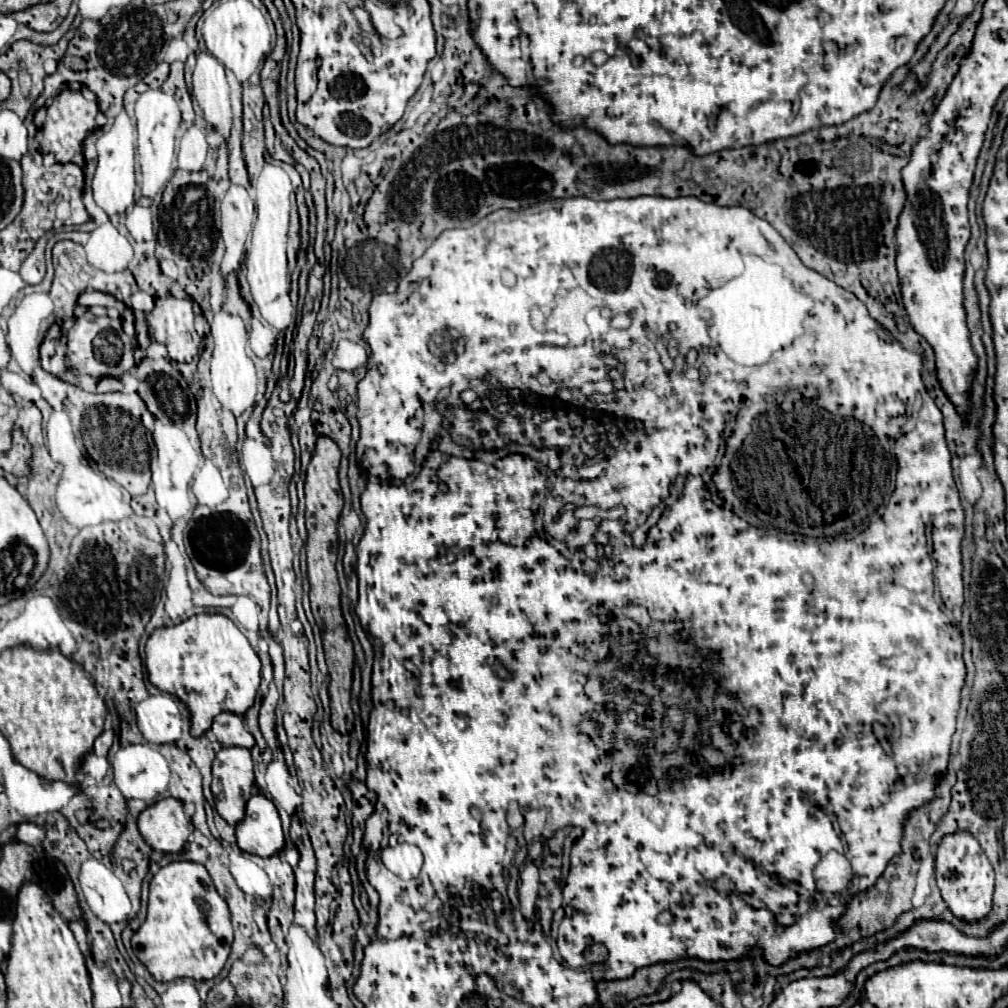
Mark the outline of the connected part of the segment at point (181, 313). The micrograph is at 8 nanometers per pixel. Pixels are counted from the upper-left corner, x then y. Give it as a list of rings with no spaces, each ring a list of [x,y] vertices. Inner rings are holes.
[[[165,297],[157,299],[153,311],[147,315],[151,335],[163,343],[169,357],[179,363],[191,363],[199,353],[201,339],[195,331],[195,315],[191,301]]]

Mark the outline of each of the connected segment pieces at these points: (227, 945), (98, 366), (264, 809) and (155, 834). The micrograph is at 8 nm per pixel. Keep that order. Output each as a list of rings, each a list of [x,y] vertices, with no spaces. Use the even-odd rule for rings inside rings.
[[[173,861],[167,867],[161,867],[149,885],[147,919],[131,939],[133,953],[155,977],[155,981],[173,981],[173,979],[183,979],[183,977],[189,977],[195,981],[213,979],[221,973],[231,953],[233,929],[231,929],[229,917],[231,917],[229,907],[225,899],[213,887],[213,881],[207,869],[193,861]]]
[[[89,309],[81,319],[77,319],[77,321],[75,321],[73,329],[67,333],[67,365],[69,365],[71,369],[75,369],[77,373],[85,373],[85,375],[91,375],[91,377],[95,377],[95,379],[101,379],[101,377],[119,377],[119,375],[123,375],[125,371],[129,371],[129,369],[135,365],[135,361],[133,361],[133,351],[135,351],[135,347],[133,347],[133,343],[131,343],[131,337],[127,337],[127,335],[123,333],[121,323],[119,323],[119,319],[117,319],[117,317],[115,317],[115,319],[111,319],[107,314],[93,315]],[[103,329],[115,329],[115,331],[119,333],[121,341],[123,341],[123,355],[122,348],[119,345],[116,346],[116,348],[110,348],[107,352],[107,356],[103,356],[102,358],[103,362],[113,365],[113,367],[109,367],[109,365],[105,365],[105,363],[97,361],[97,359],[95,359],[95,355],[93,355],[93,347],[94,349],[98,349],[106,343],[106,339],[99,335]],[[91,341],[93,341],[94,346],[91,345]],[[120,356],[121,361],[119,361]]]
[[[253,795],[247,801],[245,817],[235,829],[237,845],[259,857],[273,857],[285,849],[279,813],[265,795]]]
[[[163,799],[139,815],[139,831],[145,843],[159,853],[179,853],[193,833],[191,819],[185,819],[177,799]]]

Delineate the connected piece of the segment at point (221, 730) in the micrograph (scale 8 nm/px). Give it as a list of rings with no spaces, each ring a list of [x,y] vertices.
[[[221,713],[213,721],[213,733],[223,747],[245,747],[251,749],[255,745],[253,735],[245,729],[243,719],[233,713]]]

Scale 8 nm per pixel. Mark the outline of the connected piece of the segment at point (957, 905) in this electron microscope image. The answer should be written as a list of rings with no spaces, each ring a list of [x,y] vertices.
[[[955,831],[939,841],[935,855],[935,877],[943,901],[957,917],[965,921],[977,921],[991,911],[993,881],[995,881],[993,867],[987,855],[983,853],[981,845],[969,831]]]

